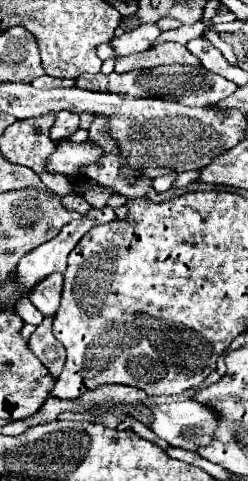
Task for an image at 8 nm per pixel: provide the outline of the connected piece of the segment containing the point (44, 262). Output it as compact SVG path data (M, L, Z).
M104 206L104 208L100 208L100 210L98 210L98 208L90 208L90 212L84 214L80 220L68 222L68 224L60 230L60 234L56 234L52 240L44 242L44 244L40 244L38 248L34 248L32 252L24 254L24 256L20 258L20 262L18 262L18 272L22 272L22 278L18 278L18 290L22 292L22 296L28 296L28 292L36 286L36 282L40 282L44 276L48 276L48 274L52 274L52 272L64 272L64 270L66 270L66 258L68 258L68 254L74 250L74 246L82 240L82 236L84 236L92 226L96 226L96 224L106 224L106 222L112 222L112 220L116 220L116 214L114 214L114 210L112 210L110 206Z

